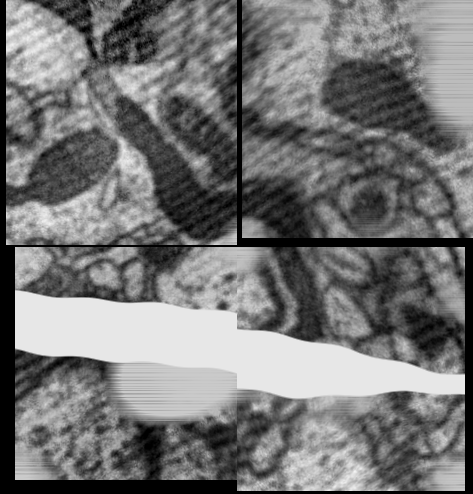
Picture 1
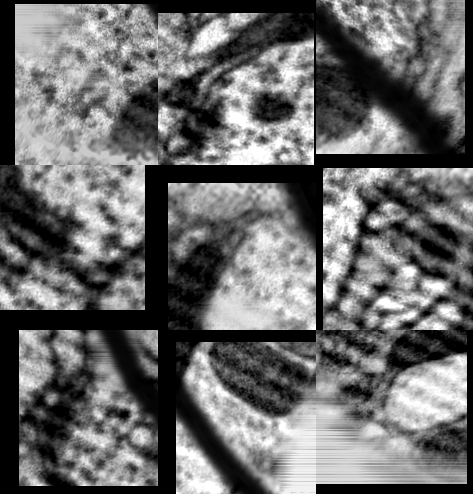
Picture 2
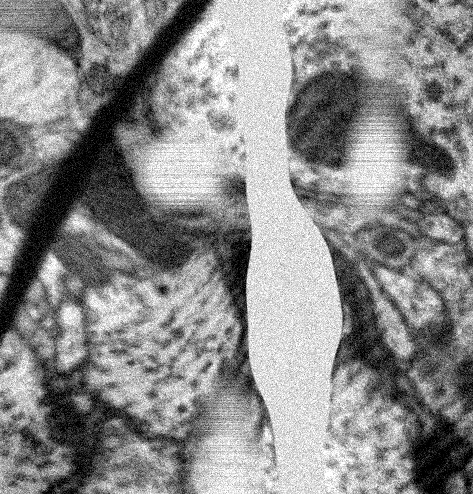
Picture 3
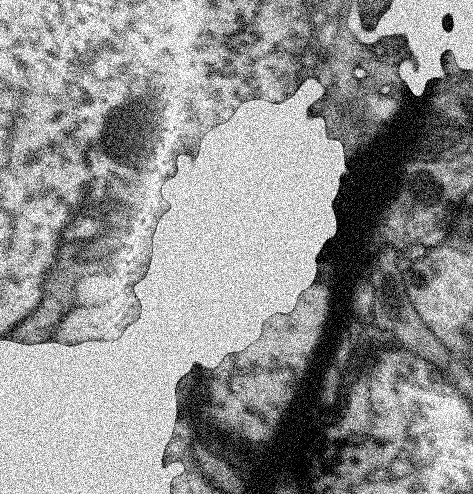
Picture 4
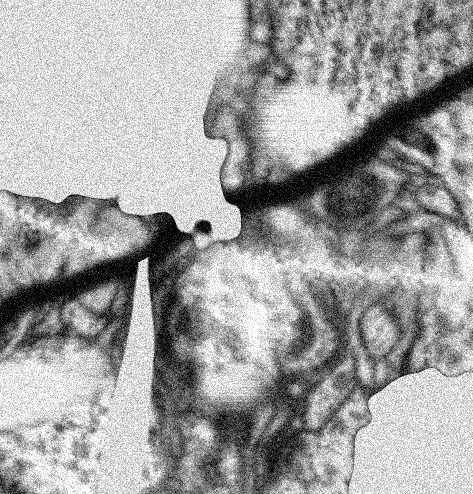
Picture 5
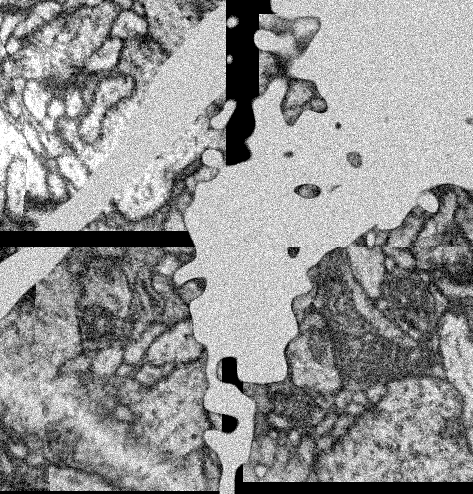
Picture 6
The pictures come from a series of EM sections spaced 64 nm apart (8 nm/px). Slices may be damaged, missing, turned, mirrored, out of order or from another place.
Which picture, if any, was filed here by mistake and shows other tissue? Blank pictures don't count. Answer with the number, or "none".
6

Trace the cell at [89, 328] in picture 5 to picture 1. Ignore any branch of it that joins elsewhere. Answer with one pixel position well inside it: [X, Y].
[104, 274]

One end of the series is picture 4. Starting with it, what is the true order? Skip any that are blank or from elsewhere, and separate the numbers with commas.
4, 2, 3, 1, 5

